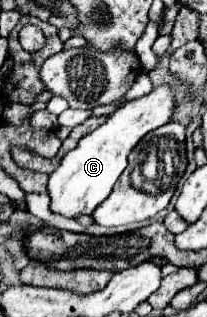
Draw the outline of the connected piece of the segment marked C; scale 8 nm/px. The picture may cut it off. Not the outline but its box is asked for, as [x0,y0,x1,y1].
[48,86,174,218]

